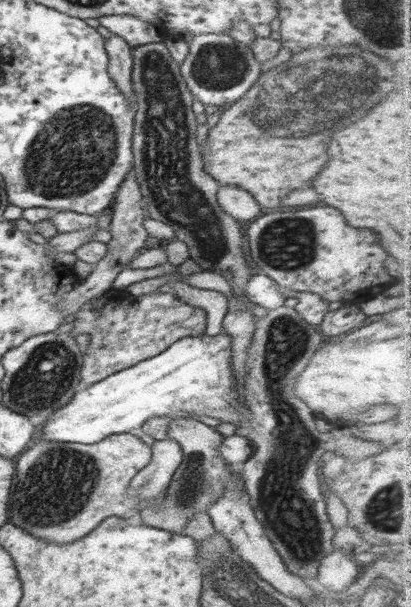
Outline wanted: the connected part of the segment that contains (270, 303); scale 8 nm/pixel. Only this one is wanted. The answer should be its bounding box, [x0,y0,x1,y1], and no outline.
[244,273,287,310]

